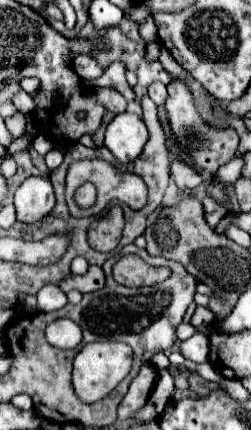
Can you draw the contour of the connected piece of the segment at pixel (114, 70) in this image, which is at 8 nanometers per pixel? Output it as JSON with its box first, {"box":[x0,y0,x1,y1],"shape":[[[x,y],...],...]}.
{"box":[84,60,136,102],"shape":[[[116,60],[104,70],[104,74],[100,78],[85,80],[84,84],[85,86],[108,86],[108,88],[114,88],[114,90],[118,90],[118,92],[122,92],[126,96],[127,102],[131,102],[136,99],[136,95],[133,89],[128,86],[128,82],[126,82],[126,70],[128,70],[126,64]]]}

